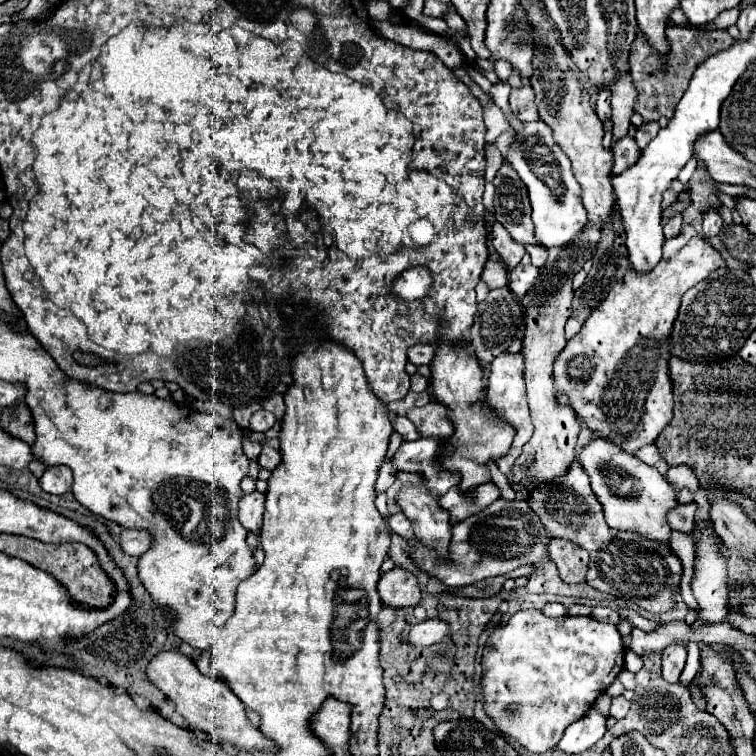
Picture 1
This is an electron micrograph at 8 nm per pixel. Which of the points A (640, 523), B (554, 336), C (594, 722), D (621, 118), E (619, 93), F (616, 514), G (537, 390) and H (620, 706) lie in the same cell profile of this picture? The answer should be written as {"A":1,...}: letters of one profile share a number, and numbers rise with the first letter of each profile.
{"A":1,"B":2,"C":3,"D":4,"E":4,"F":1,"G":2,"H":5}

